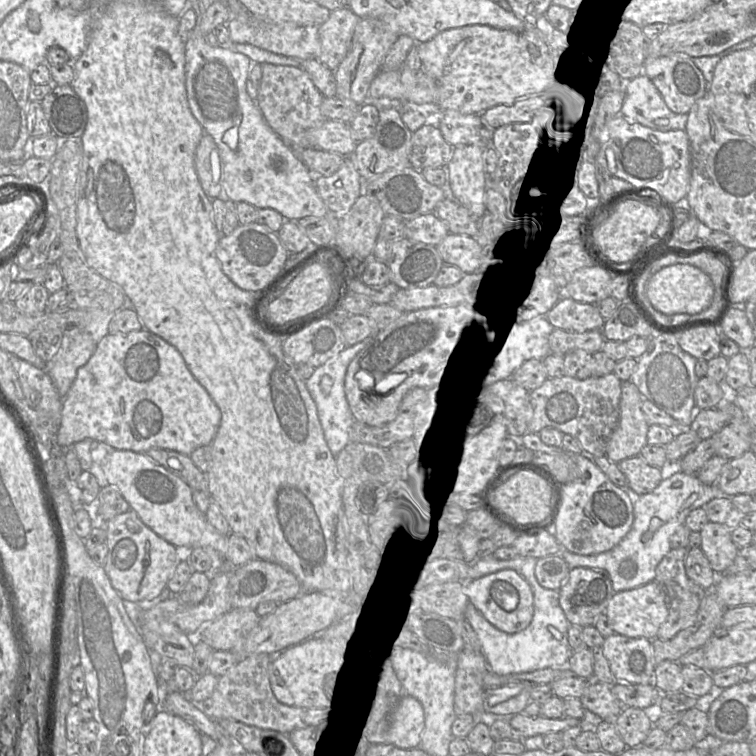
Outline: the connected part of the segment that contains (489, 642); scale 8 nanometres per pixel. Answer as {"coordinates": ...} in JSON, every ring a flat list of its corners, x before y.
{"coordinates":[[493,555,487,557,478,557,470,564,467,578,463,581,471,581,473,579,497,572,502,569,513,569,522,575,530,584,534,596,534,614,531,623,527,628,518,633,506,633,494,625,492,625,470,602,467,604,464,617,474,629,481,645,481,653,485,657,488,668,498,675,509,675,532,672,544,668,564,668,567,666,568,660,572,654,572,649,568,643,568,621,562,607,559,603,559,590,546,589,542,587,535,576,535,565,537,559,528,556,517,556,510,560,501,560]]}

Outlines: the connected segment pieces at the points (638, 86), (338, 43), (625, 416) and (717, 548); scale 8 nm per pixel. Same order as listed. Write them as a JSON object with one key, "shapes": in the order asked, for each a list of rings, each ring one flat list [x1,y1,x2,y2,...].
{"shapes":[[[644,74,625,82,621,114,630,122,662,132,685,130,688,114,672,112,661,94]],[[348,8,331,11,328,20,318,29,321,42,319,61,335,71,347,55,359,17]],[[623,381,620,398,620,421,606,447,609,460,619,463,640,455,647,444,649,424,641,409,642,394,630,381]],[[708,522,700,530,702,538,700,548,718,575,725,574,739,551,732,540,731,530,724,524,715,522]]]}

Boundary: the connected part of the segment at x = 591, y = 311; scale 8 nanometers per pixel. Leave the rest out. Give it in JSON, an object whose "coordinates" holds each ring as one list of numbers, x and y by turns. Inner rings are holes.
{"coordinates":[[571,297,560,299,547,311,547,315,554,328,572,332,601,330,605,322,594,305]]}

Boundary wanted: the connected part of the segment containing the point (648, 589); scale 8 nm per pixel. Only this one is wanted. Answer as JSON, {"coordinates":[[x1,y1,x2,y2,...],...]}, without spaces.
{"coordinates":[[654,580,633,589,614,592,606,607,605,614,615,633,632,638,643,637,654,640,657,638,660,626,668,617,666,591,659,582]]}

